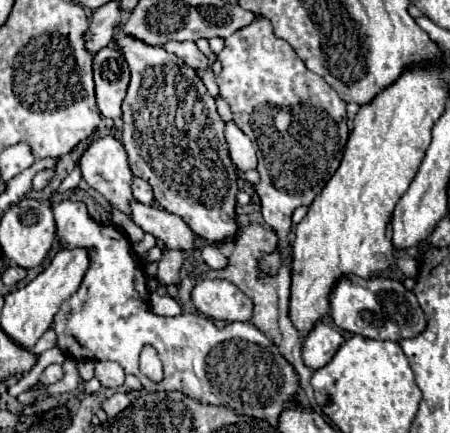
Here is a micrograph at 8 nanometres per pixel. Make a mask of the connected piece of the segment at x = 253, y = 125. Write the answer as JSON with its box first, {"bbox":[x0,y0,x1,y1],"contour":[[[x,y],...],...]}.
{"bbox":[216,16,348,274],"contour":[[[256,16],[252,24],[240,28],[224,42],[224,50],[218,54],[218,60],[222,62],[222,72],[216,82],[220,88],[220,96],[232,108],[234,124],[254,142],[258,154],[256,170],[260,174],[260,182],[254,188],[260,196],[264,222],[274,228],[274,232],[282,240],[282,248],[276,254],[262,258],[260,270],[264,274],[276,274],[278,268],[284,264],[288,234],[292,228],[292,212],[302,204],[310,204],[340,166],[342,152],[348,142],[346,102],[338,96],[334,88],[326,84],[322,76],[306,68],[306,64],[298,58],[298,54],[286,40],[274,36],[272,24],[264,16]]]}

